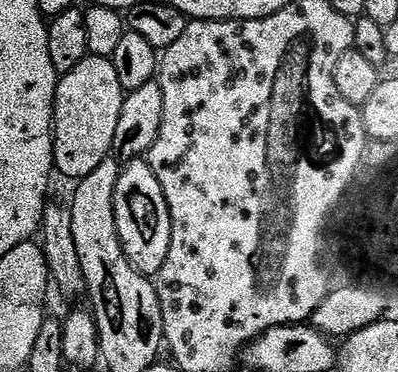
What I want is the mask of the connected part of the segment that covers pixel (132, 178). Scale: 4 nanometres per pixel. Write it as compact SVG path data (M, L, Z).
M148 160L128 162L120 170L114 191L114 211L118 239L127 259L141 274L156 275L171 247L171 215L163 187L159 187L159 179L155 171L151 171Z

